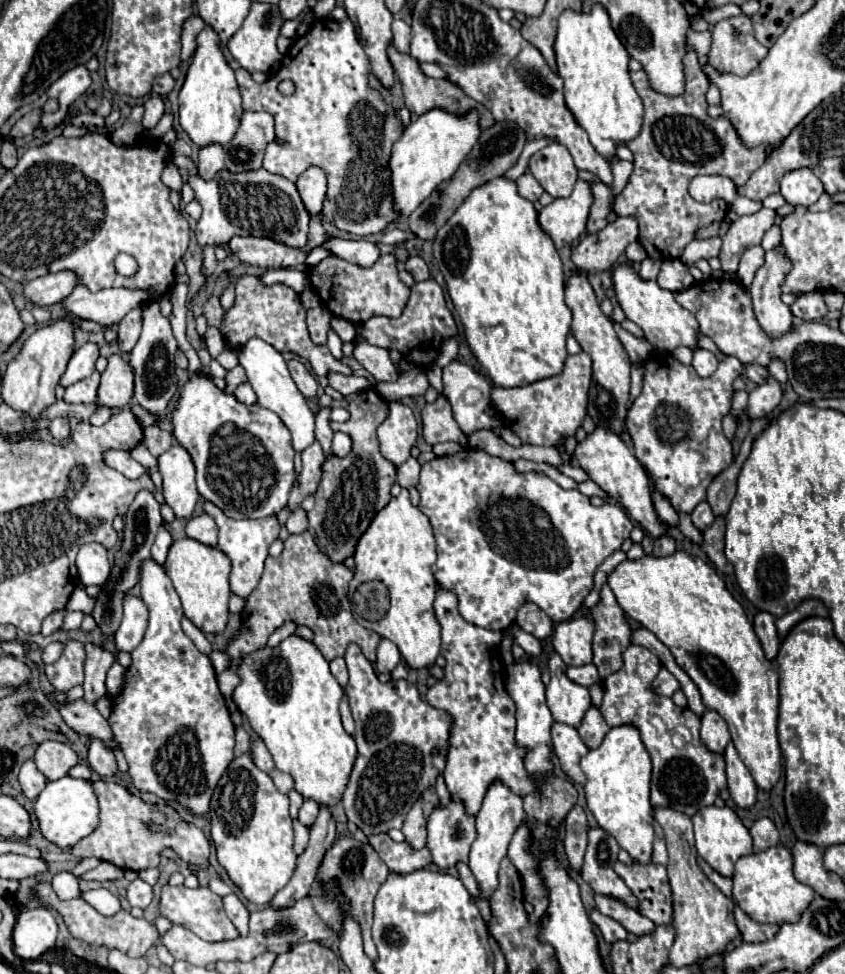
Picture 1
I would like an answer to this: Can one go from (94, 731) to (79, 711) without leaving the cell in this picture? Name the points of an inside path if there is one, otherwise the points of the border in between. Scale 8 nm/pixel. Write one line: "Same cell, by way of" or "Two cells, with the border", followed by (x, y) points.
Same cell, by way of (88, 719)

